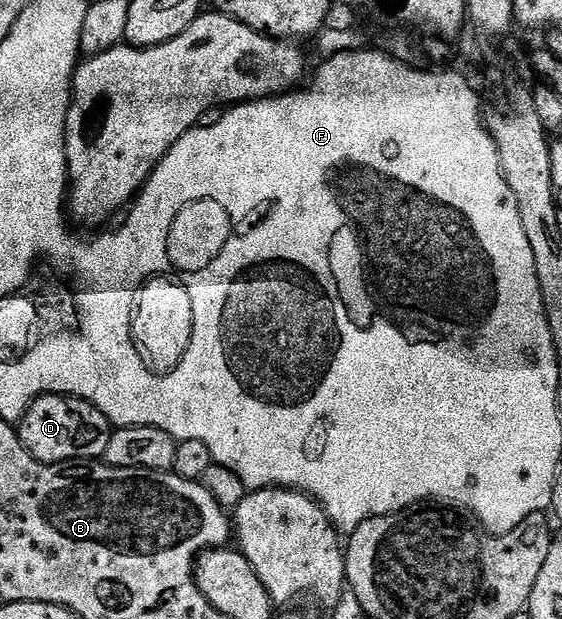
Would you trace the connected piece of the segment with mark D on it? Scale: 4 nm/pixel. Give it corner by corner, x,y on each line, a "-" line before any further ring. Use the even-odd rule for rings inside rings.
40,395
19,421
20,443
32,459
40,463
96,461
106,453
114,428
104,414
84,399
63,395

